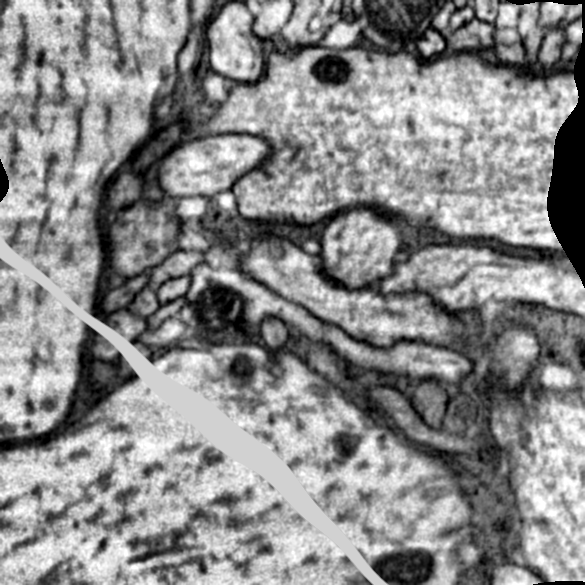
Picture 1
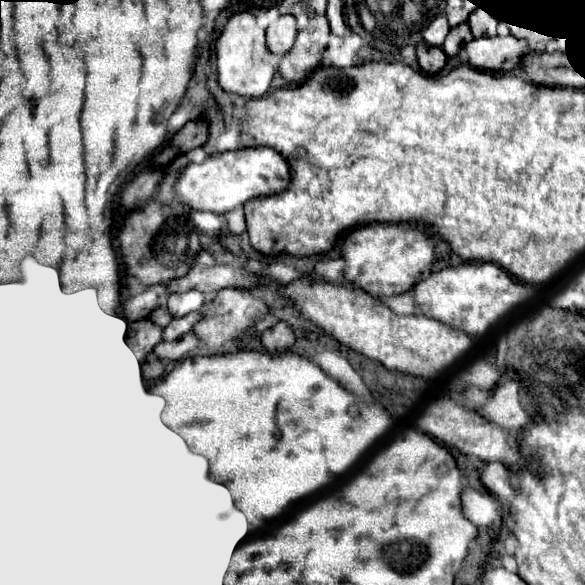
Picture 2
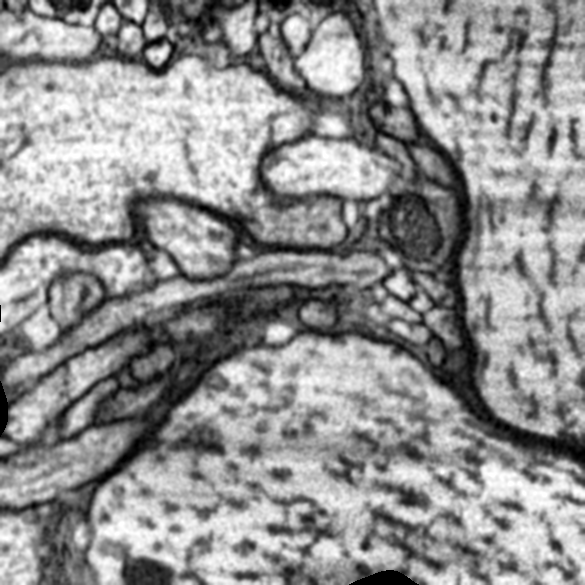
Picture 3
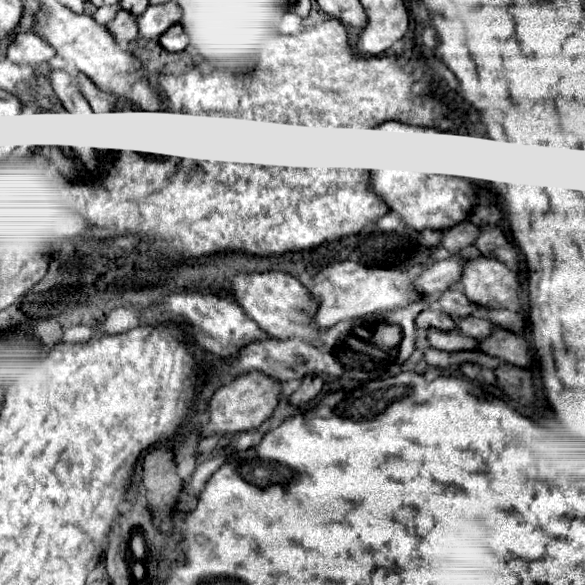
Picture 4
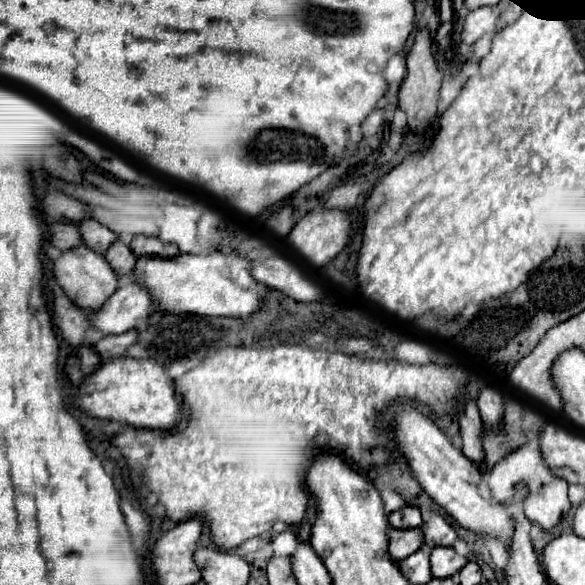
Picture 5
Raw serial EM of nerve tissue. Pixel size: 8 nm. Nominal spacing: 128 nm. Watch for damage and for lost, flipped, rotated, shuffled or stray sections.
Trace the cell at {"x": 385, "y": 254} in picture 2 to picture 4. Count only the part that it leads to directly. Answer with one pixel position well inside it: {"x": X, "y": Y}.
{"x": 280, "y": 305}

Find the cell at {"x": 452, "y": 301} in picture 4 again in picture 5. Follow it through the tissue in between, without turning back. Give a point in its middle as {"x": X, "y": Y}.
{"x": 124, "y": 261}

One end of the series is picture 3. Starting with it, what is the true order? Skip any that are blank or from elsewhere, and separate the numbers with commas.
3, 2, 1, 4, 5

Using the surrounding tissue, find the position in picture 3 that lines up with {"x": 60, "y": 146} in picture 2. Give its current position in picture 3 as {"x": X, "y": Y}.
{"x": 527, "y": 142}

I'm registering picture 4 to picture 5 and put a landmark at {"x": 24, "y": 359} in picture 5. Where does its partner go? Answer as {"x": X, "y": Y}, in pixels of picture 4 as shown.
{"x": 559, "y": 225}

